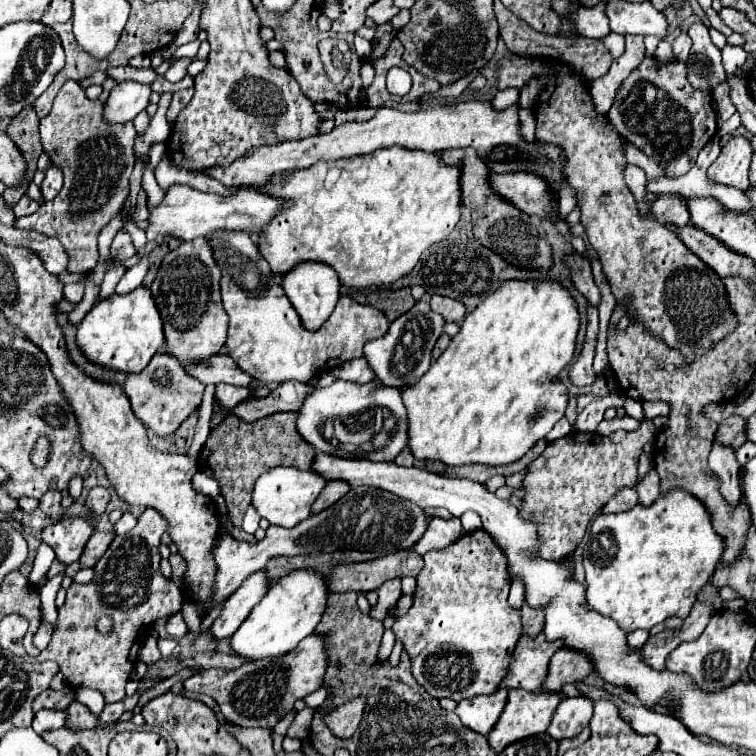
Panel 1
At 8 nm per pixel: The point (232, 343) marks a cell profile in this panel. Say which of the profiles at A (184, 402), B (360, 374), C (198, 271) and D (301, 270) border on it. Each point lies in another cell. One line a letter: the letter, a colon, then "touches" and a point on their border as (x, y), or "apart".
A: apart
B: touches (352, 359)
C: touches (220, 287)
D: touches (299, 314)

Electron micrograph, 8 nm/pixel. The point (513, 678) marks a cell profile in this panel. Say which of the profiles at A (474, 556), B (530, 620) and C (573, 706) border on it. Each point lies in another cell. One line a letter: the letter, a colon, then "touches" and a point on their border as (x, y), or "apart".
A: touches (511, 660)
B: touches (533, 635)
C: apart

